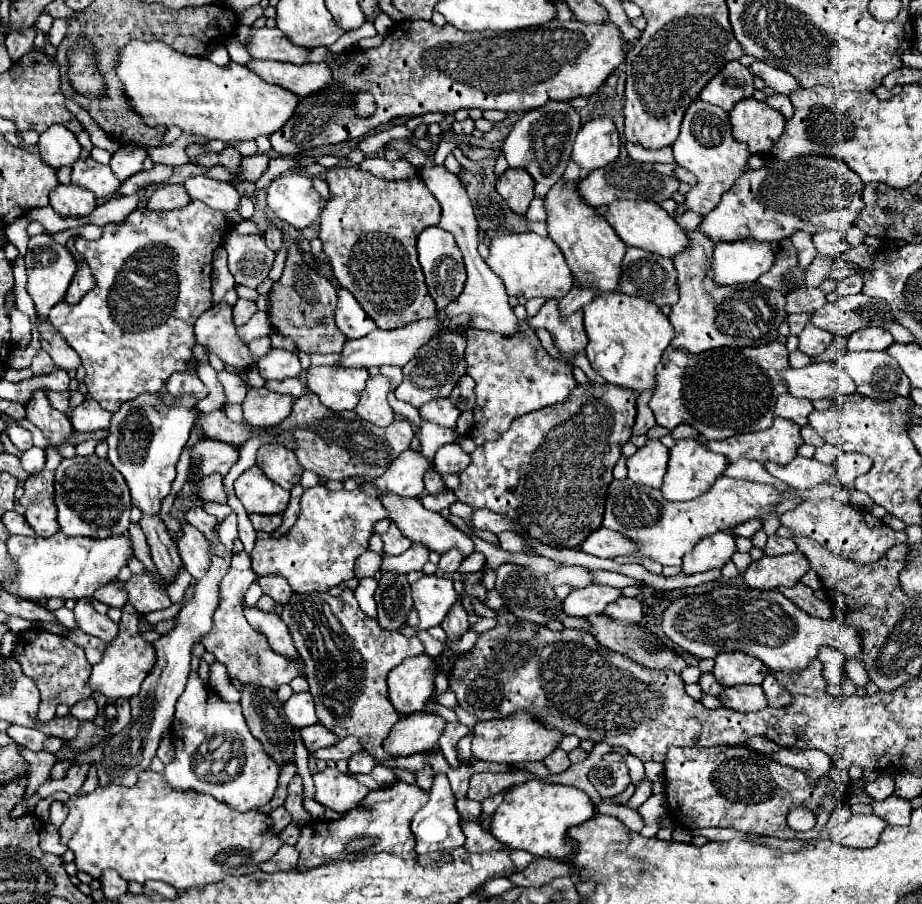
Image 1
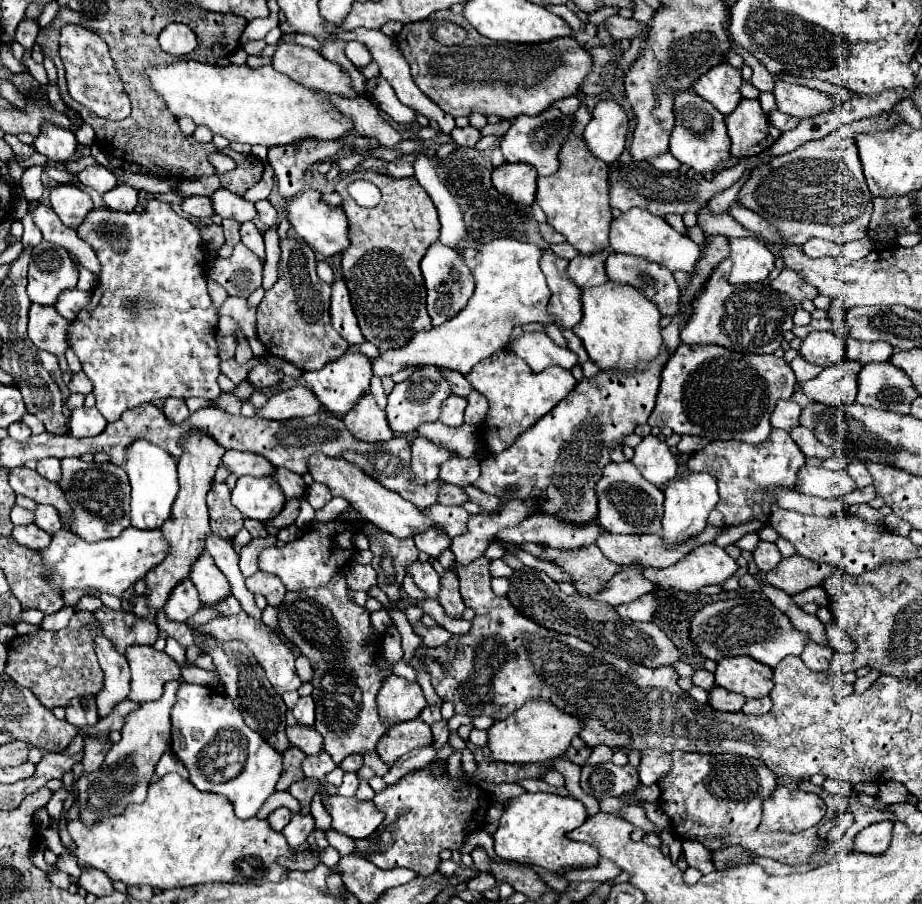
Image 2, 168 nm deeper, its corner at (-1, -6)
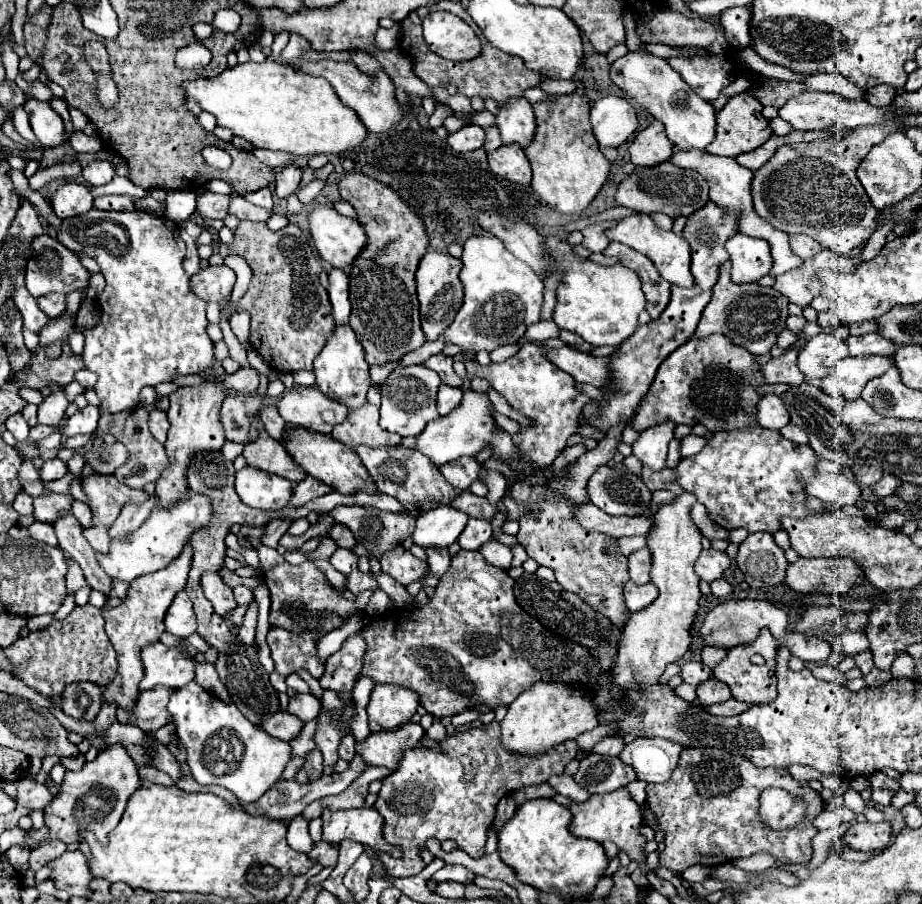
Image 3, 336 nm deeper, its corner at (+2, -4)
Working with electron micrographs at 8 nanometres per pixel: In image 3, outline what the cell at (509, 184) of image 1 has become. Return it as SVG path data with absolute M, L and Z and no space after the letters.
M502 145L500 149L488 153L488 163L496 175L512 183L528 187L532 181L530 163L520 145Z

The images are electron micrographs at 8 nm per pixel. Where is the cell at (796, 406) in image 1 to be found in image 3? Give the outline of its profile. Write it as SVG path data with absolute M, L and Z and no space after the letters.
M764 395L758 403L758 425L766 429L782 429L790 423L788 411L778 395Z

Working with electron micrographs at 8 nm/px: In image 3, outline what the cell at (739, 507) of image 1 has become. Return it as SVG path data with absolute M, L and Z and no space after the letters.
M598 467L588 485L590 503L608 515L650 517L652 493L638 475L620 473L614 467Z

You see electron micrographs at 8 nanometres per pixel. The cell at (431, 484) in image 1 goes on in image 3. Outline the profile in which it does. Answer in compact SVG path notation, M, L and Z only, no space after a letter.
M462 491L458 497L454 497L454 503L450 503L454 509L468 513L470 517L478 519L492 519L494 507L488 503L486 497L478 497L470 491Z

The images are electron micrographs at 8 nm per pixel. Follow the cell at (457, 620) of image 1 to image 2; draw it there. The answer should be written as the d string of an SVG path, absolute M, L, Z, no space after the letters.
M447 569L441 575L439 603L443 605L445 613L453 619L457 619L465 611L465 605L461 603L461 595L459 595L459 579L457 579L457 573L453 569Z

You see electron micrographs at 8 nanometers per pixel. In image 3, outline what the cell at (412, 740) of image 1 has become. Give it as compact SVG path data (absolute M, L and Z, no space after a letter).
M406 723L394 731L372 733L366 741L356 745L356 751L368 765L388 767L394 771L400 765L404 751L418 747L422 737L424 729L420 723Z

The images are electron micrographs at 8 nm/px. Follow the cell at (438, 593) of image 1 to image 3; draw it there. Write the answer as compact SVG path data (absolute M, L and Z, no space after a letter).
M402 545L384 553L380 559L382 571L390 577L394 577L402 585L410 585L414 581L420 581L426 575L428 563L416 559L410 551L406 551Z

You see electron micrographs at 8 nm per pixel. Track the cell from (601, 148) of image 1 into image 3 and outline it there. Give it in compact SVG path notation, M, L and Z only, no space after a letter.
M602 97L592 105L590 123L600 147L620 147L638 127L636 111L624 97Z

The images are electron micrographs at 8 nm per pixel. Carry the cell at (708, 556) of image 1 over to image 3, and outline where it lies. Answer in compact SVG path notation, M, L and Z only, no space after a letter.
M708 549L708 551L702 551L694 569L698 571L698 577L712 583L716 579L722 577L724 569L730 567L730 559L724 551L716 551L716 549Z

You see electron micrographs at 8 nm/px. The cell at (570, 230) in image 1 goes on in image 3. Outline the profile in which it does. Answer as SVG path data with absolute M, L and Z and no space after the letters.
M556 95L552 101L534 103L538 117L538 131L534 143L526 149L532 165L532 189L550 205L550 209L564 215L582 215L594 201L608 179L610 161L600 153L590 127L590 103L586 95Z

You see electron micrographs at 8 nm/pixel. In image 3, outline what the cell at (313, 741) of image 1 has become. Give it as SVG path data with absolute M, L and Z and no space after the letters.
M278 711L274 715L266 715L262 719L262 727L268 735L280 739L280 741L290 741L292 737L298 737L298 733L302 731L304 721L300 721L298 717Z

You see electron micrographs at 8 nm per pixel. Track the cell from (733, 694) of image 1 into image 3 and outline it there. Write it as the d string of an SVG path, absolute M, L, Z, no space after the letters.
M708 679L708 681L704 681L704 683L700 683L698 685L698 703L702 705L702 707L706 707L706 705L716 705L716 703L724 703L724 701L728 701L730 697L732 697L732 693L730 693L730 687L726 685L726 683L720 683L718 679Z

